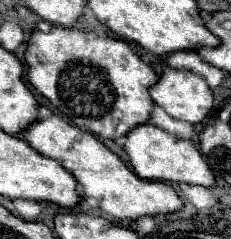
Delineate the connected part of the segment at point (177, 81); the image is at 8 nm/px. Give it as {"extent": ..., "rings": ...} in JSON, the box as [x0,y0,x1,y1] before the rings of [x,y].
{"extent":[149,68,213,124],"rings":[[[165,68],[157,84],[149,88],[149,94],[169,116],[189,124],[201,122],[213,108],[211,88],[191,70]]]}

